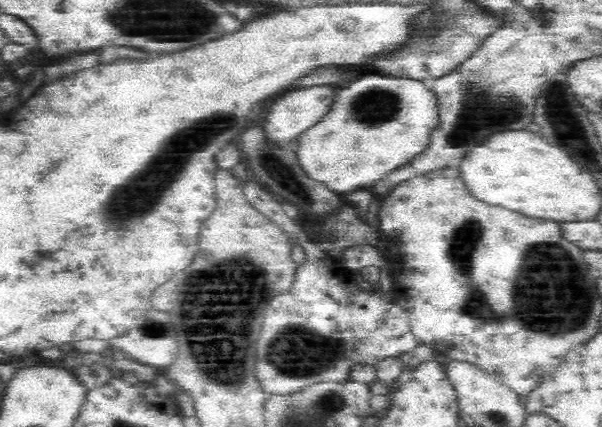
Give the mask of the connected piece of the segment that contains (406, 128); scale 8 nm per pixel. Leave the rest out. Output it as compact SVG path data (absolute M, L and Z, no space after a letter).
M368 74L360 76L341 92L337 104L328 112L326 118L320 120L316 128L313 127L304 135L298 136L296 144L292 144L304 170L336 193L369 188L398 168L412 164L430 148L433 135L443 128L437 97L420 80L402 80L394 76Z

